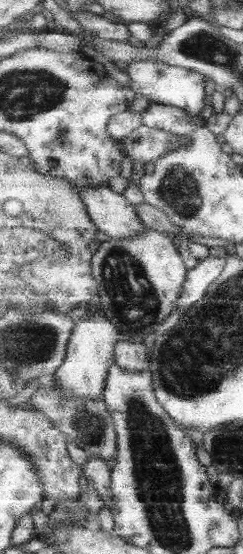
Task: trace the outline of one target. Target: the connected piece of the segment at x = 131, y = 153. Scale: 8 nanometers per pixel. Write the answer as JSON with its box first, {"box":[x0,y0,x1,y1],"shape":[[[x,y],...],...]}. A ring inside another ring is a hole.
{"box":[121,126,181,167],"shape":[[[141,126],[133,130],[121,144],[126,157],[141,161],[151,167],[157,159],[176,151],[181,139],[169,132]]]}

